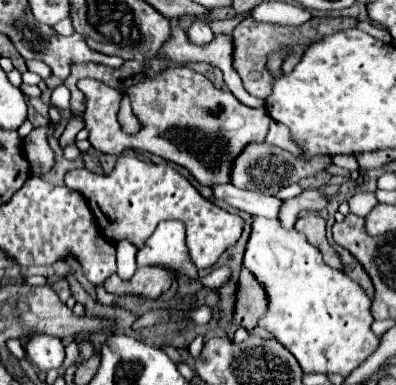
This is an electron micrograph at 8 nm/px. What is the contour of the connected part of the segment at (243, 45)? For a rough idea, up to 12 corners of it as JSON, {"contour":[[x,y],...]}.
{"contour":[[335,18],[301,26],[241,20],[233,30],[233,68],[245,90],[271,94],[267,56],[283,46],[289,74],[301,48],[337,32]]}

